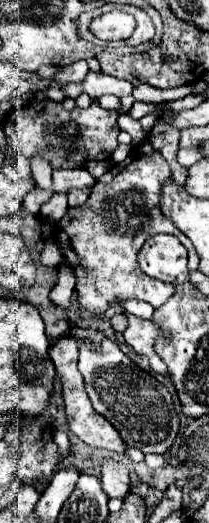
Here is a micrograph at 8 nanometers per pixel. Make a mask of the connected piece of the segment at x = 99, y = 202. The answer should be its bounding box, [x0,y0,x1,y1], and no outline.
[60,142,180,316]

